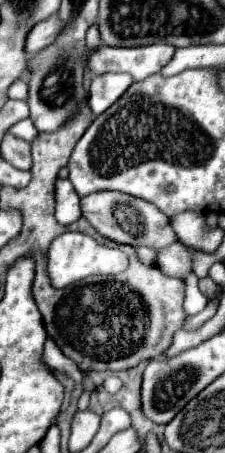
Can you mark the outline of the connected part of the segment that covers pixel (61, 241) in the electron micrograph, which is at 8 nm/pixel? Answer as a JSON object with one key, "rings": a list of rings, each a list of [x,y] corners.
{"rings":[[[64,232],[62,236],[58,236],[50,244],[48,254],[50,254],[50,282],[56,288],[64,288],[76,280],[94,274],[120,274],[128,268],[128,258],[124,258],[124,252],[98,244],[92,236],[80,232]]]}

